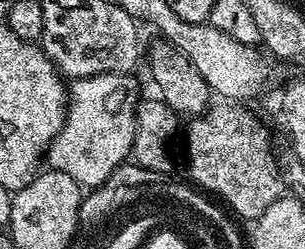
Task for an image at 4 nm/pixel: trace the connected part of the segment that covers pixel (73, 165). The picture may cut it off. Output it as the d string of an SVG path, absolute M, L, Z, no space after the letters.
M123 72L95 74L82 80L73 80L68 85L69 107L65 110L65 121L59 134L55 134L49 144L47 153L47 164L52 171L71 174L71 178L75 178L82 189L97 190L111 178L113 171L130 159L135 142L135 118L139 103L135 77L136 75Z

